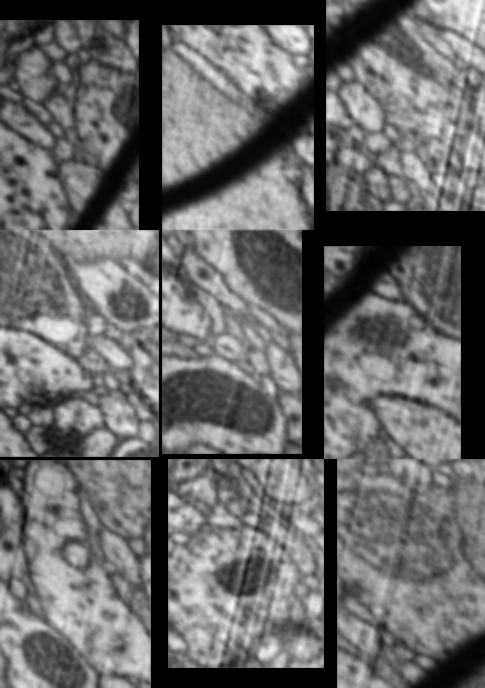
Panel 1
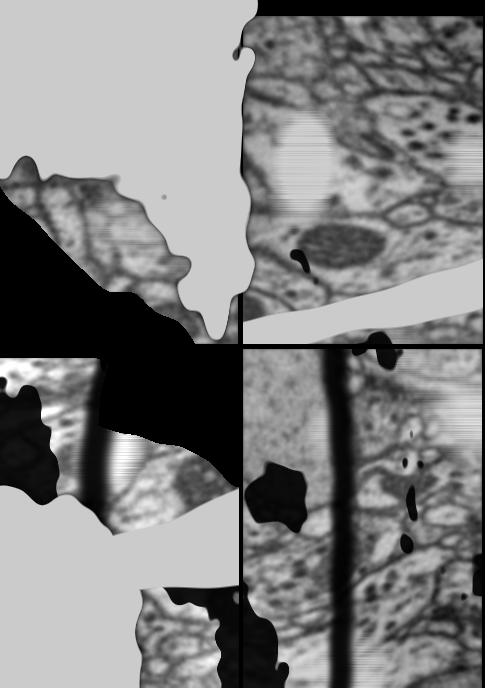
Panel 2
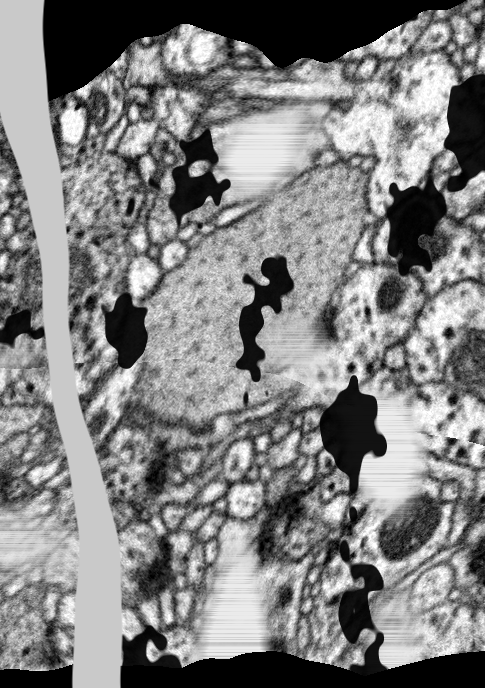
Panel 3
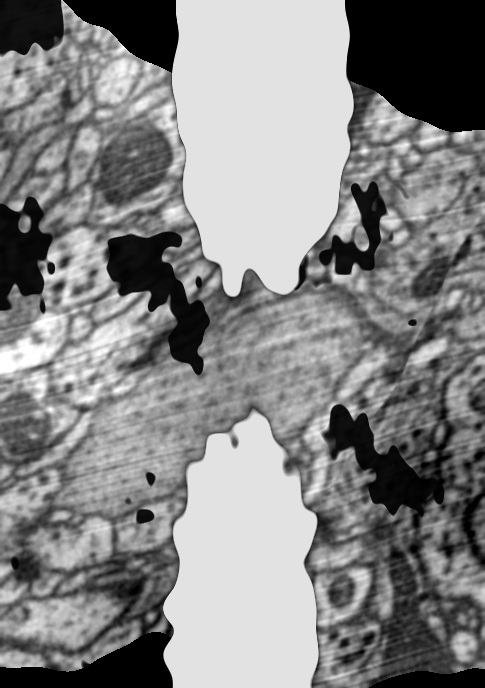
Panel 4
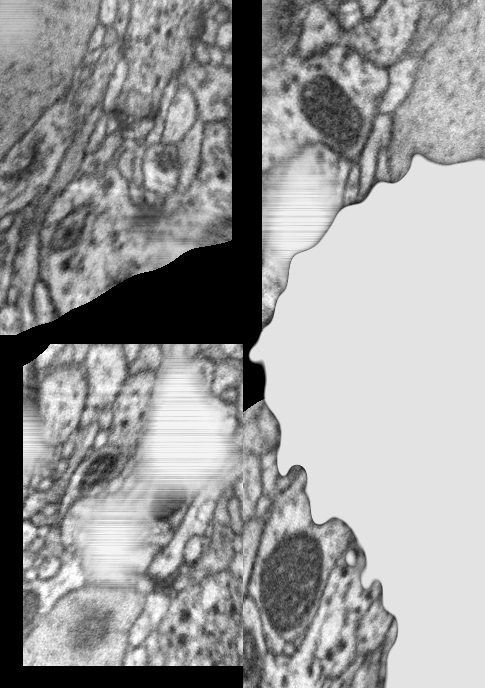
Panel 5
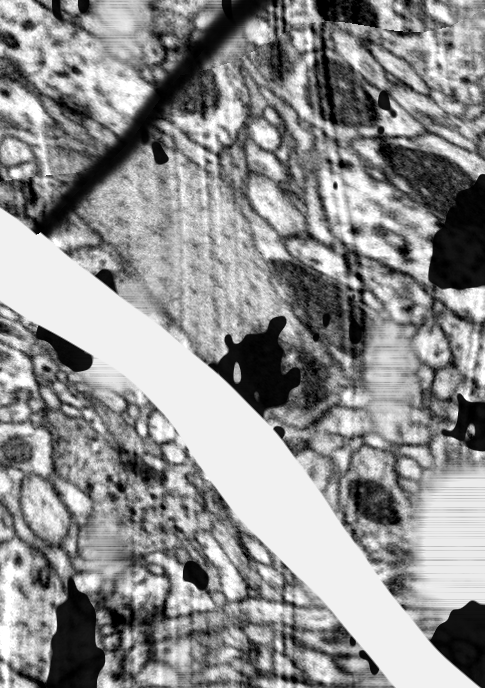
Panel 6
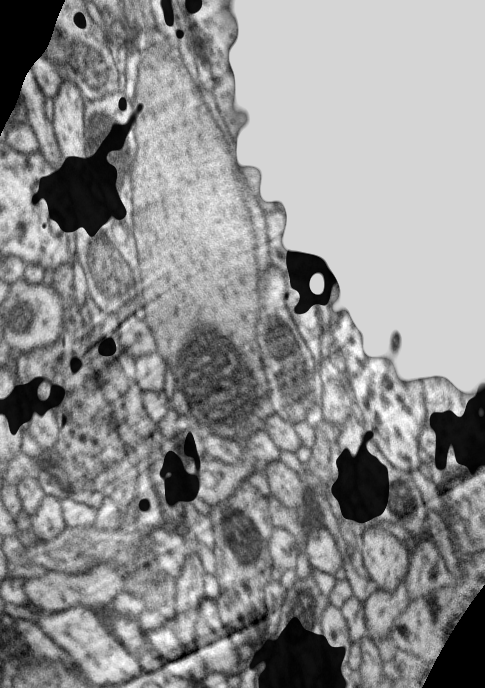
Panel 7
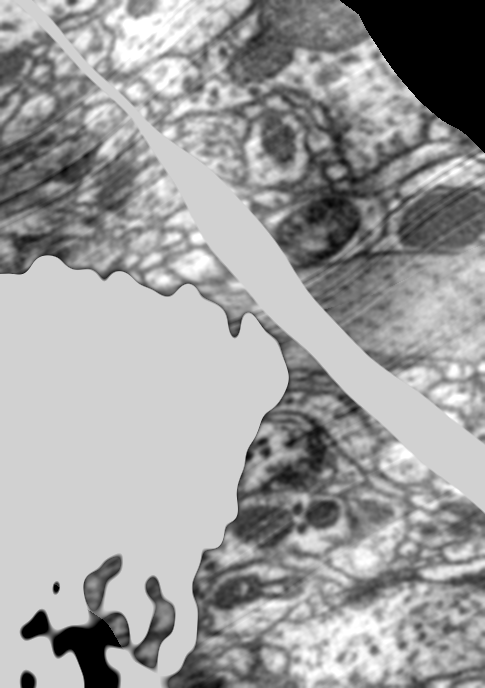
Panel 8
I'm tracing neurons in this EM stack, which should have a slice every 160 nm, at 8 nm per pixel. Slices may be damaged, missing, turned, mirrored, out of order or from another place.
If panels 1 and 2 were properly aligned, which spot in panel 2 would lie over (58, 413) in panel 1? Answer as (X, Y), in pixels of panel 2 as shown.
(446, 590)

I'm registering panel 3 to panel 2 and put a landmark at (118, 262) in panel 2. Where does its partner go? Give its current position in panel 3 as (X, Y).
(139, 98)

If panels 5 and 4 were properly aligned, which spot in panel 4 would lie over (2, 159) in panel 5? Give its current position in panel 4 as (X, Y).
(158, 500)

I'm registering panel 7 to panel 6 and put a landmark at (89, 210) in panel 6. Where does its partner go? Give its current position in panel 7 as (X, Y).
(136, 175)

